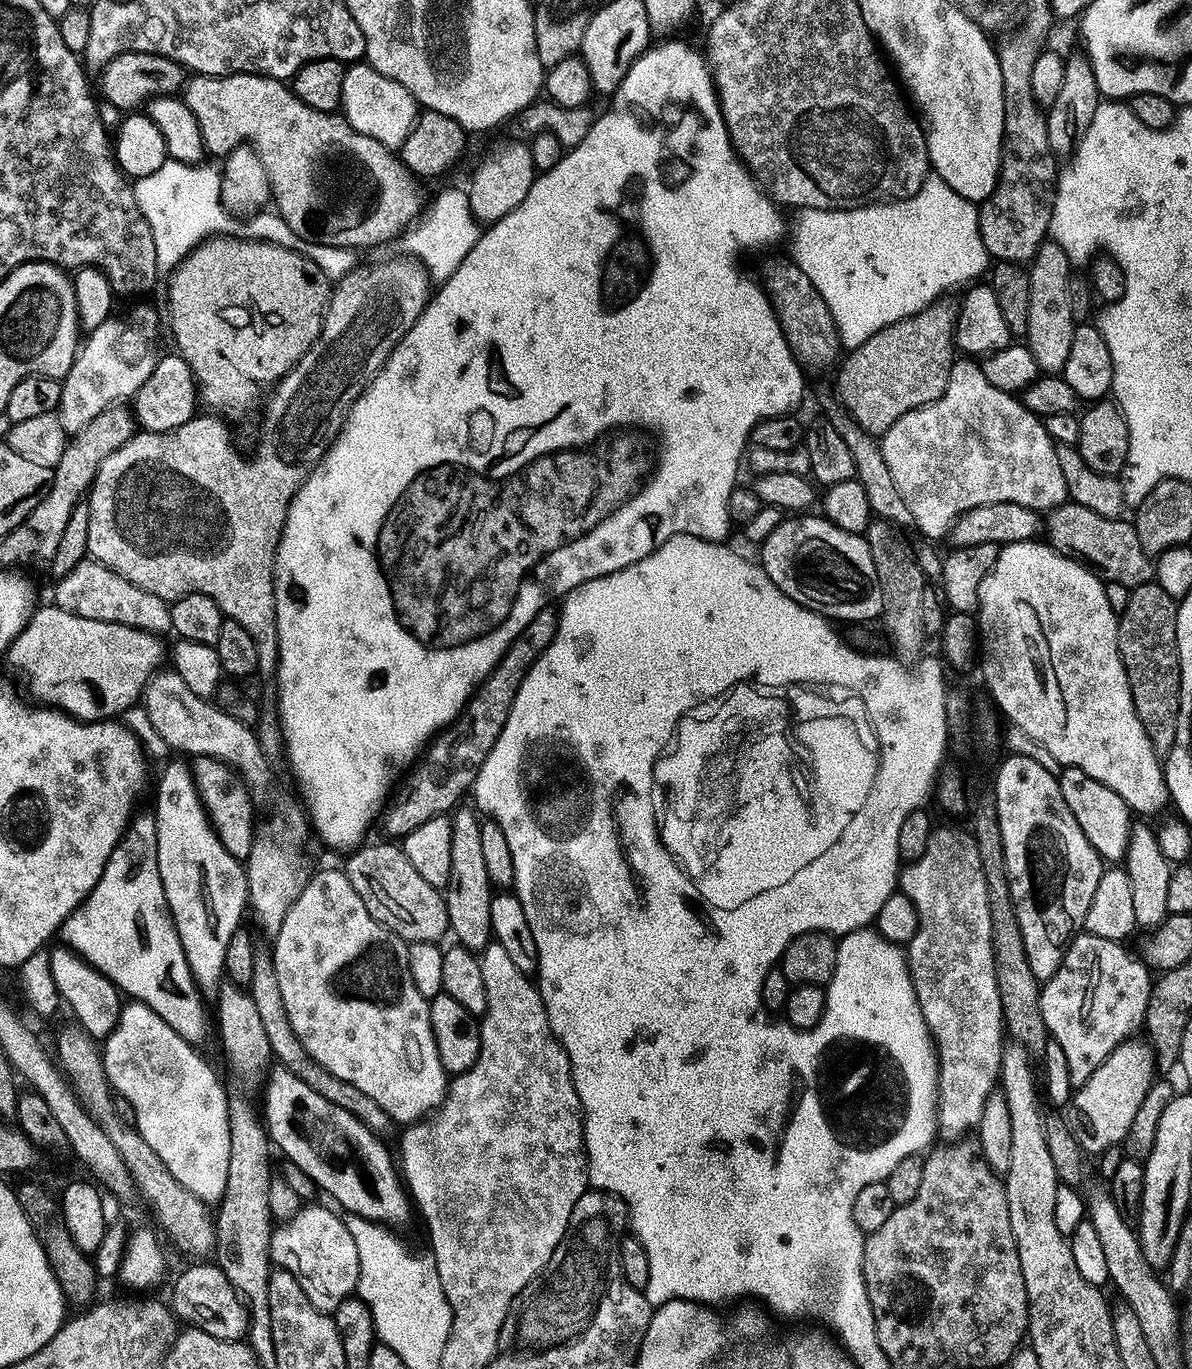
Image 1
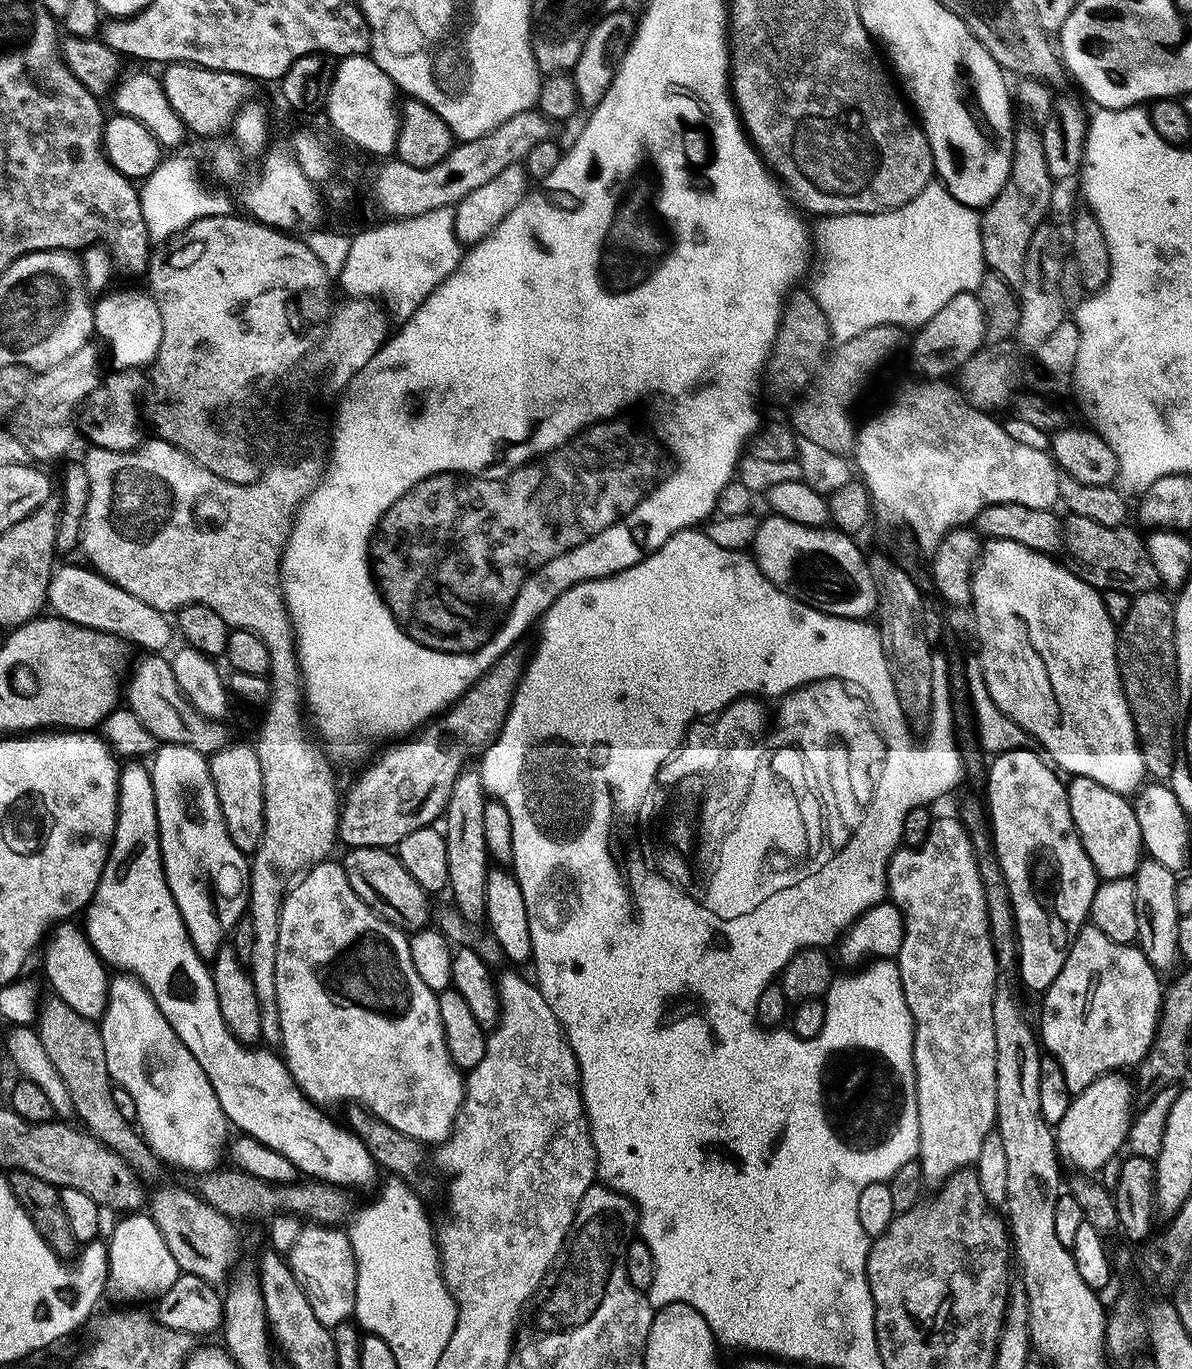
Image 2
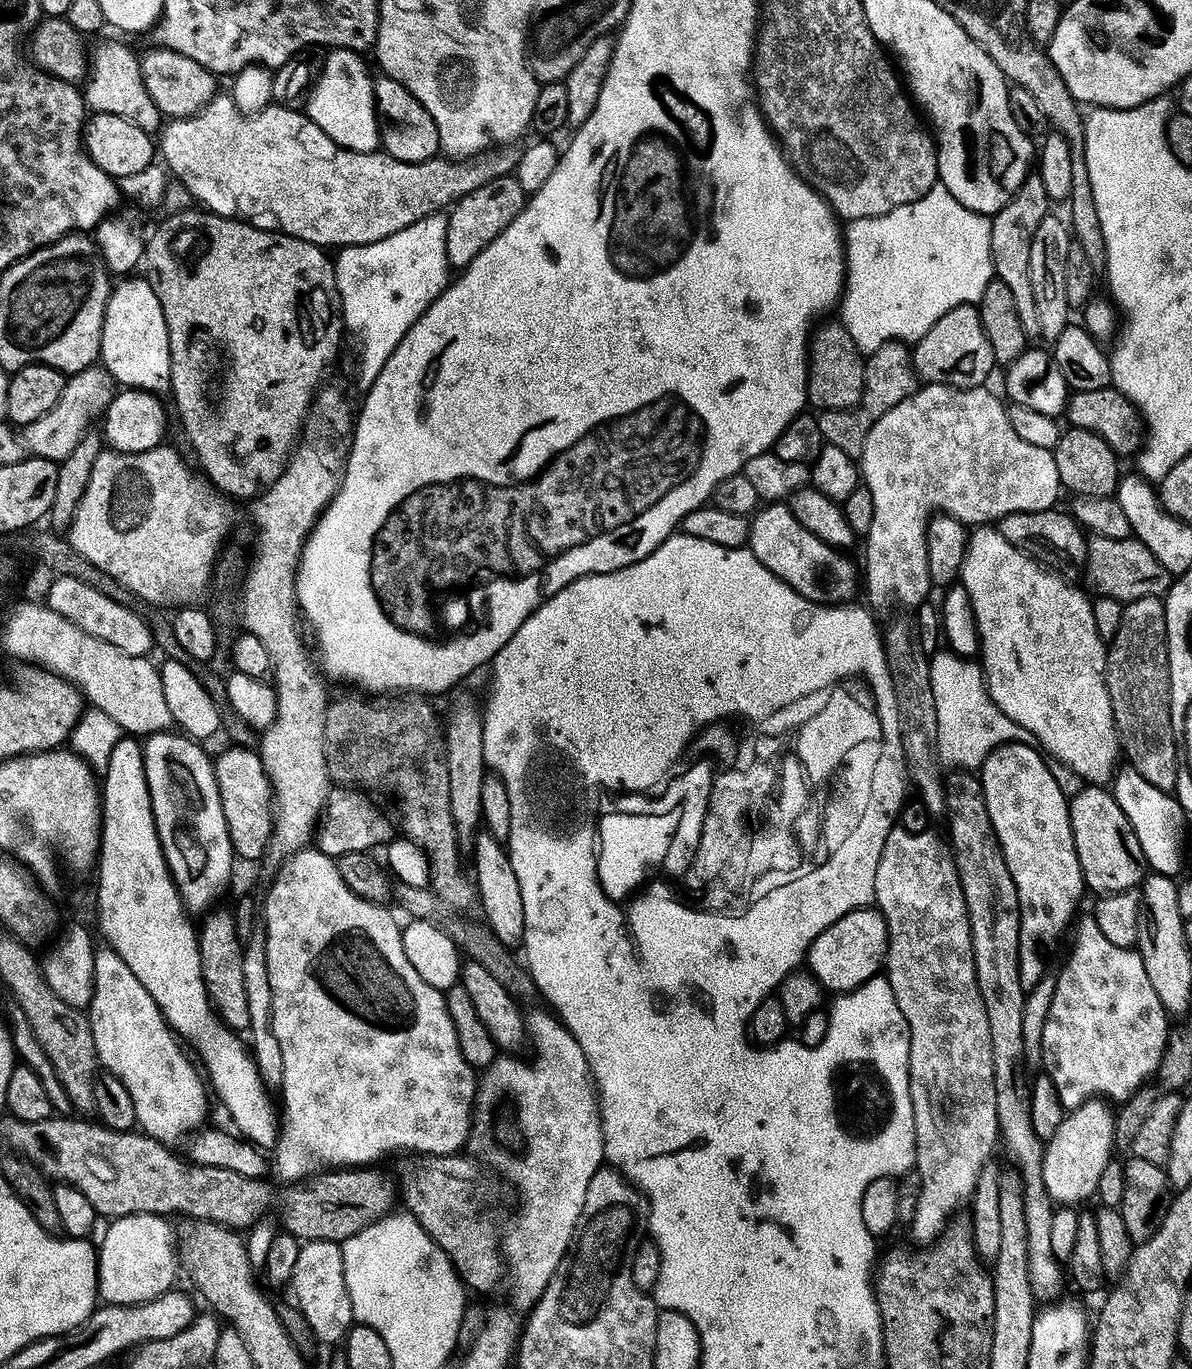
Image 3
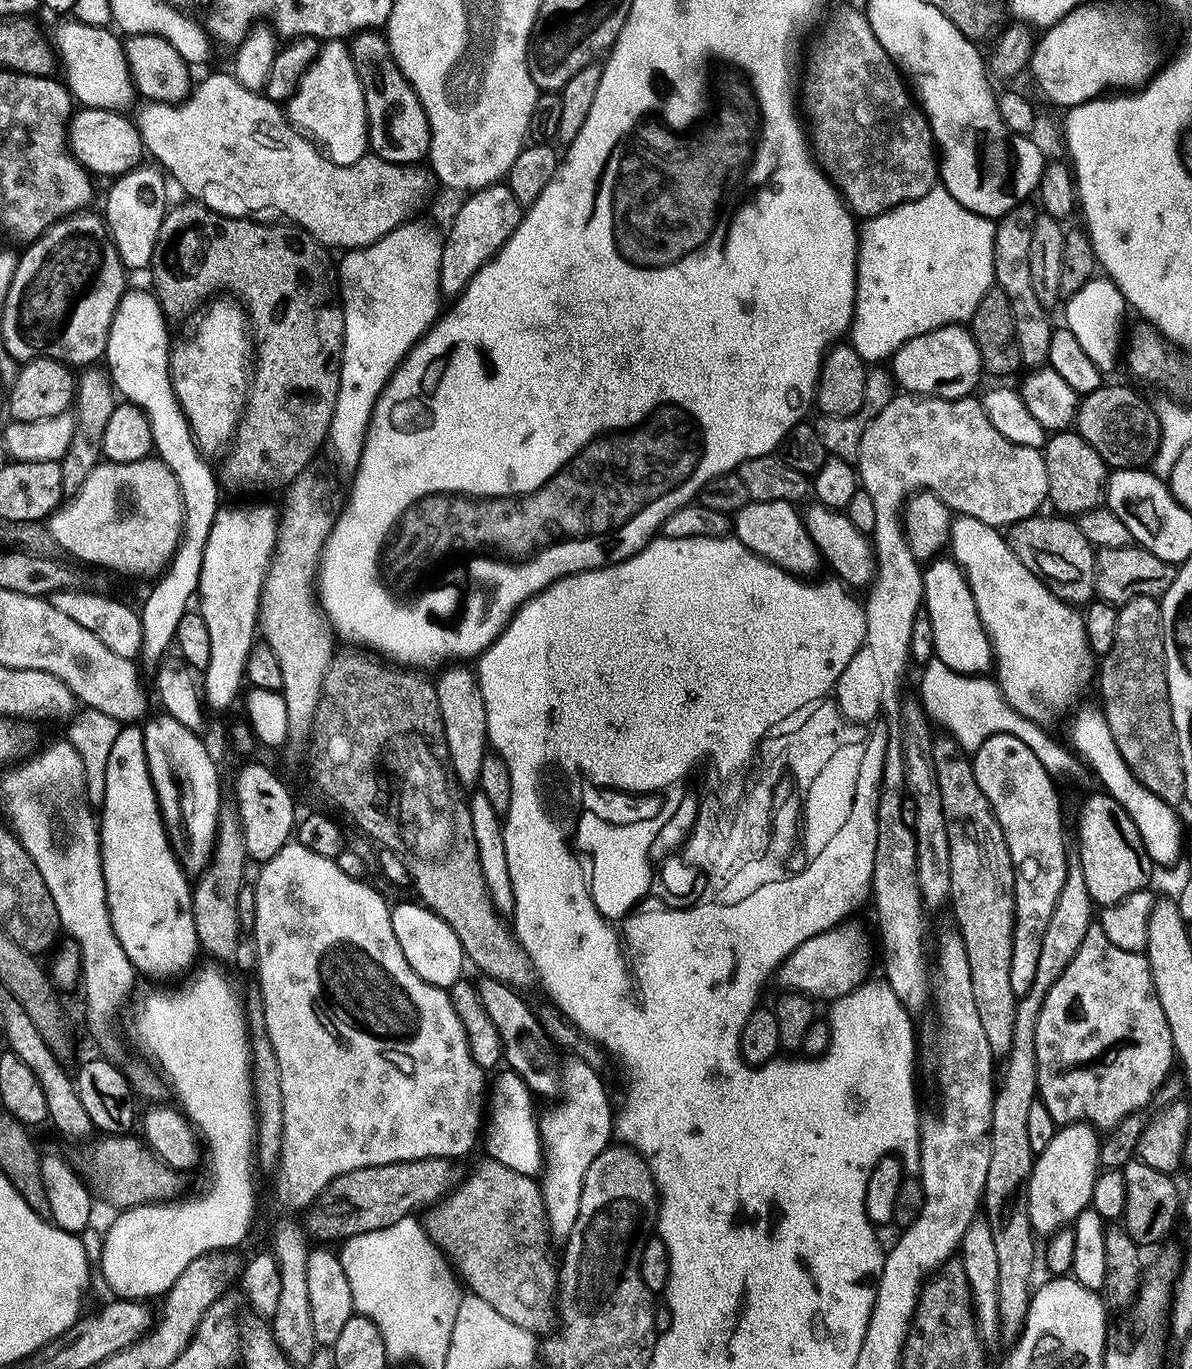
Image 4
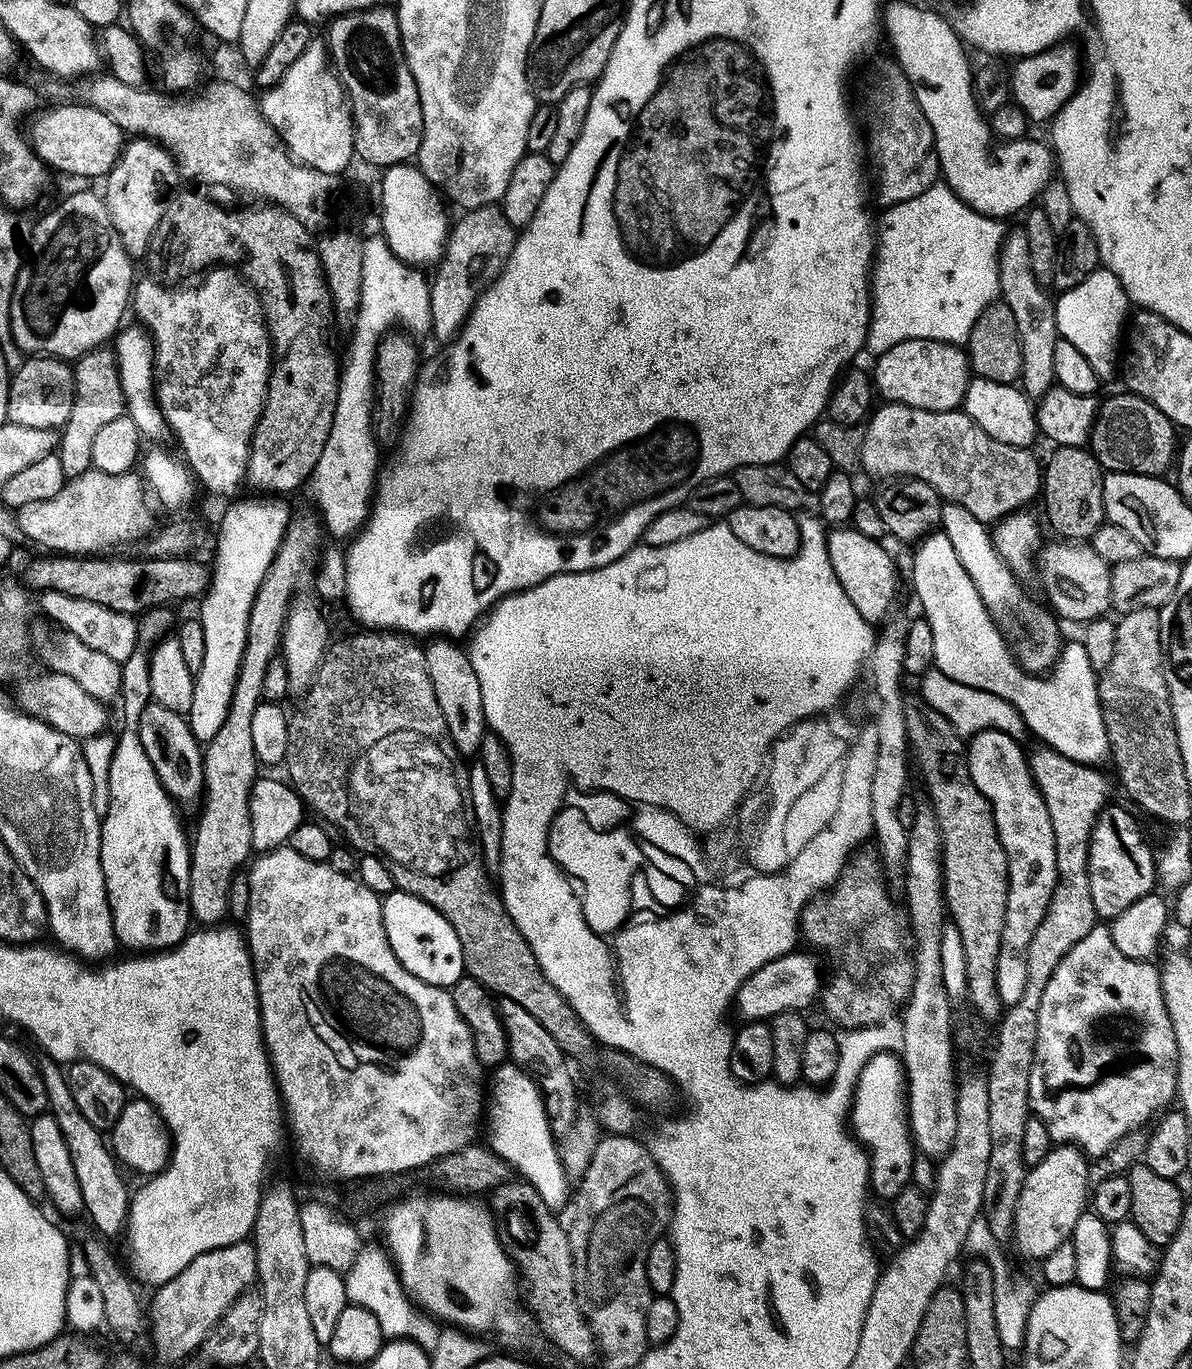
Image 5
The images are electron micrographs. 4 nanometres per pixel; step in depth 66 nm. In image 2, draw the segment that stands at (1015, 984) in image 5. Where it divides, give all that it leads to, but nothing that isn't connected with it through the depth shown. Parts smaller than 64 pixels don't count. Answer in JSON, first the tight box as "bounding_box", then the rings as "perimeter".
{"bounding_box":[986,748,1098,994],"perimeter":[[[1019,748],[1009,752],[1001,752],[991,757],[986,768],[986,789],[988,788],[988,800],[986,799],[986,812],[990,817],[990,835],[996,861],[1000,863],[1000,869],[1004,875],[1006,886],[1010,890],[1010,902],[1016,915],[1016,946],[1018,949],[1018,973],[1020,980],[1032,992],[1043,994],[1048,987],[1058,978],[1062,966],[1066,962],[1069,950],[1076,940],[1076,935],[1085,927],[1089,919],[1098,877],[1082,842],[1078,838],[1078,830],[1074,826],[1074,818],[1070,818],[1070,802],[1068,801],[1068,790],[1065,781],[1058,775],[1057,769],[1043,755],[1038,756],[1032,748]]]}

